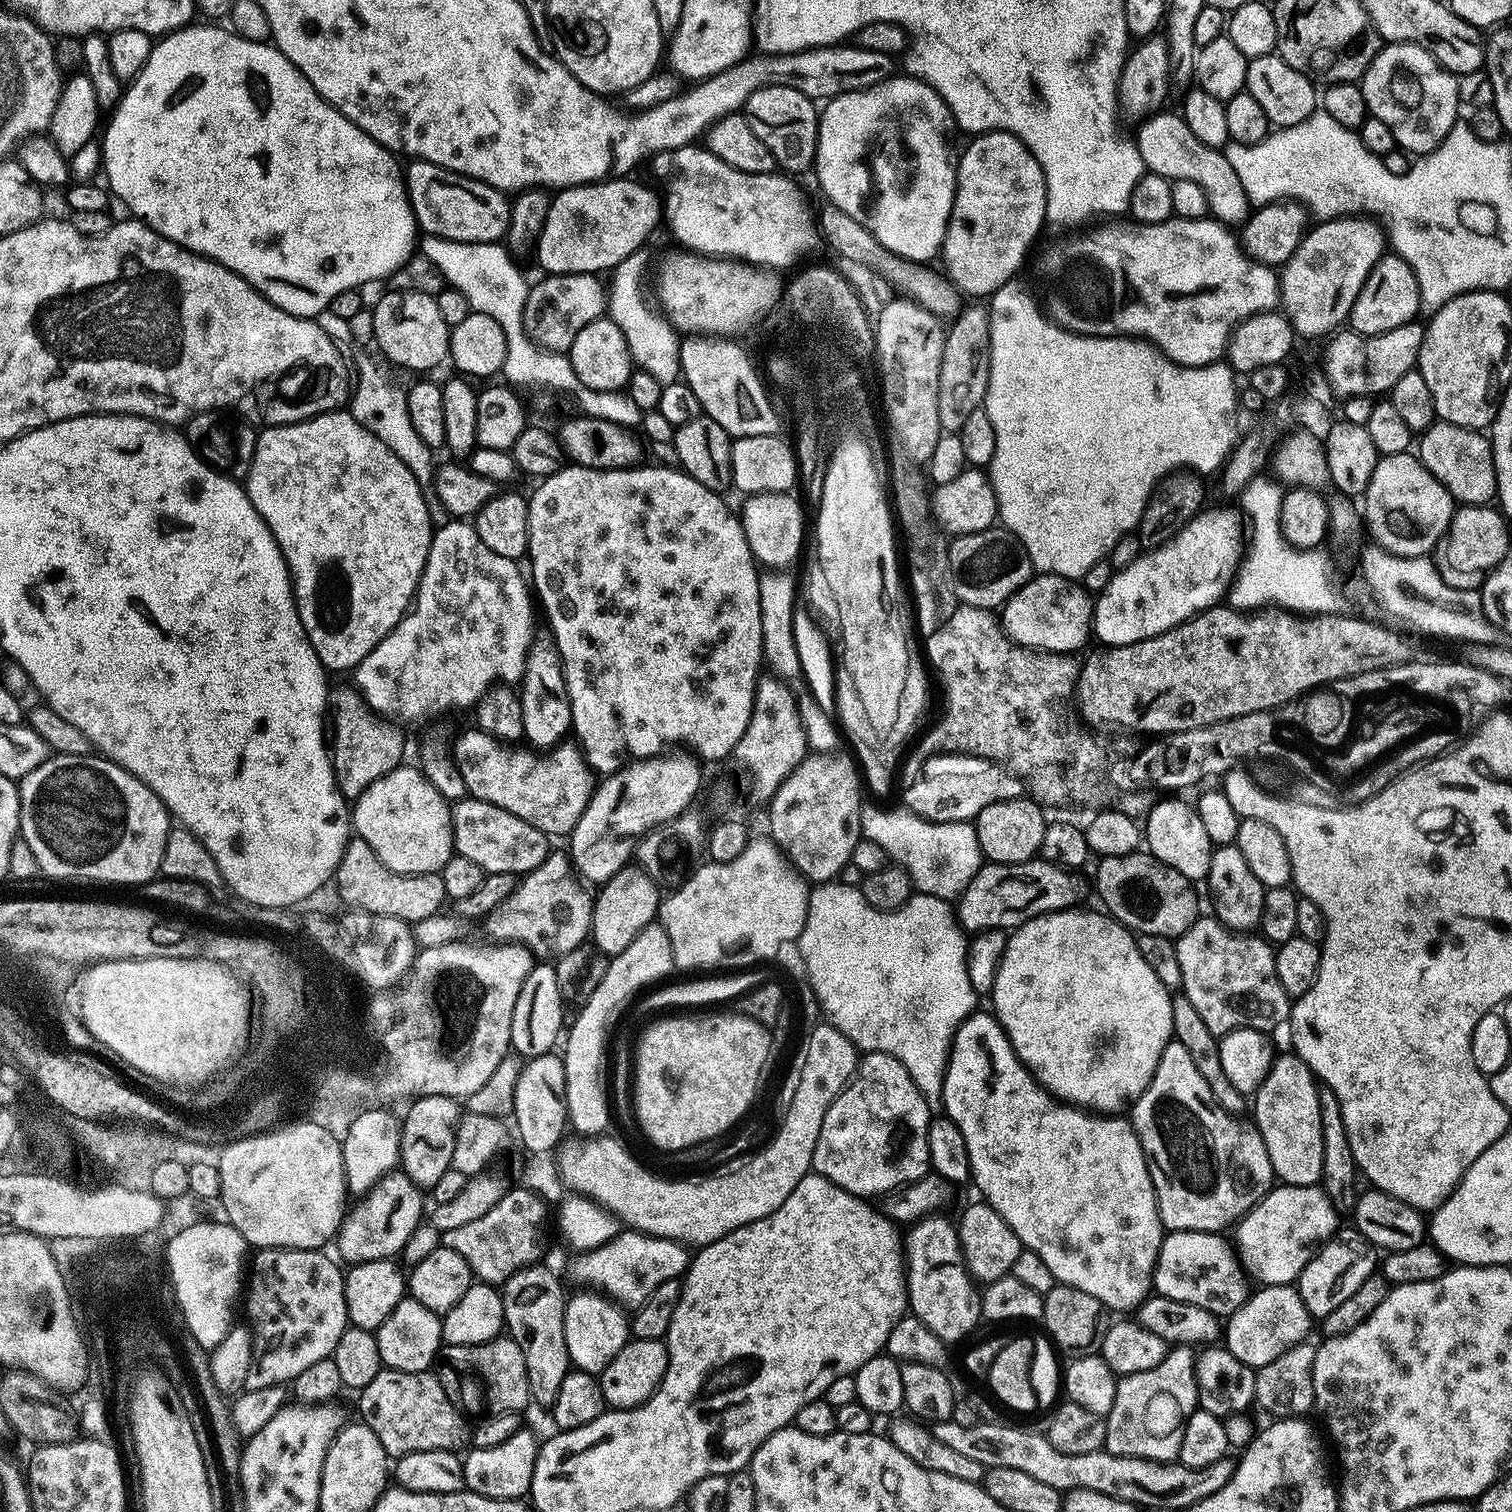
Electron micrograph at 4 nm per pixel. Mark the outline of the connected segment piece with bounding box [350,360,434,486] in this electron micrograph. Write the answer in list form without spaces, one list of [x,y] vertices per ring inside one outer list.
[[[364,360],[360,364],[360,377],[355,380],[350,392],[350,411],[355,420],[370,434],[374,434],[386,447],[408,467],[410,474],[420,485],[428,486],[434,480],[434,449],[422,440],[418,430],[414,430],[414,422],[410,422],[408,394],[403,387],[399,388],[388,377],[384,368],[379,368],[372,360]]]

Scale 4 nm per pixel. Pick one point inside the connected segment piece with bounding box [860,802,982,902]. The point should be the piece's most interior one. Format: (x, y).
(941, 857)

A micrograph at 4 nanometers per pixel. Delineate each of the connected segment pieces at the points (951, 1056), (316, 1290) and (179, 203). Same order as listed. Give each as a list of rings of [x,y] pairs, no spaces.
[[[973,1011],[972,1015],[960,1023],[956,1036],[952,1040],[952,1051],[948,1054],[948,1066],[944,1070],[944,1106],[946,1116],[954,1121],[958,1130],[965,1136],[966,1150],[969,1152],[969,1166],[971,1179],[980,1180],[980,1192],[983,1199],[999,1214],[1014,1230],[1014,1234],[1020,1239],[1021,1245],[1026,1246],[1044,1263],[1044,1268],[1053,1277],[1053,1281],[1085,1288],[1087,1292],[1095,1292],[1098,1302],[1105,1309],[1117,1308],[1120,1314],[1129,1308],[1135,1309],[1140,1301],[1145,1299],[1153,1291],[1152,1271],[1156,1268],[1156,1259],[1160,1253],[1160,1247],[1166,1235],[1164,1223],[1160,1220],[1160,1211],[1156,1201],[1154,1182],[1150,1178],[1148,1163],[1144,1157],[1144,1151],[1140,1140],[1136,1137],[1136,1130],[1127,1119],[1123,1120],[1120,1114],[1093,1114],[1080,1106],[1073,1106],[1068,1102],[1061,1102],[1053,1096],[1028,1068],[1016,1057],[1016,1051],[1008,1040],[1008,1033],[1000,1025],[991,1011]]]
[[[261,1248],[255,1253],[256,1257],[250,1260],[250,1275],[246,1280],[246,1300],[248,1296],[248,1312],[255,1316],[254,1323],[254,1343],[252,1346],[252,1365],[250,1366],[250,1374],[246,1374],[246,1382],[244,1387],[247,1390],[260,1390],[262,1387],[270,1387],[281,1382],[291,1382],[295,1380],[298,1374],[302,1374],[302,1370],[307,1370],[310,1366],[314,1366],[314,1362],[322,1362],[331,1357],[334,1346],[338,1346],[338,1338],[342,1338],[342,1334],[350,1327],[348,1323],[348,1311],[346,1310],[346,1294],[344,1293],[344,1277],[345,1273],[340,1272],[340,1268],[327,1256],[327,1251],[317,1250],[314,1248]]]
[[[196,27],[177,28],[176,31],[169,32],[163,38],[157,39],[153,43],[150,58],[146,58],[140,73],[123,89],[123,95],[115,104],[114,111],[111,113],[111,115],[113,114],[112,121],[109,122],[108,129],[104,132],[104,140],[102,139],[102,172],[103,175],[108,175],[107,187],[115,199],[117,196],[132,211],[129,213],[135,219],[147,224],[149,228],[153,228],[159,236],[165,236],[167,240],[173,240],[174,243],[181,244],[183,248],[189,248],[190,251],[197,252],[200,256],[206,256],[209,260],[216,260],[232,272],[237,272],[243,280],[253,284],[271,304],[278,305],[282,310],[286,310],[295,316],[316,318],[321,311],[329,307],[331,300],[336,295],[350,289],[359,289],[363,286],[362,284],[368,284],[371,280],[382,279],[383,276],[388,275],[407,260],[408,248],[415,249],[417,247],[418,236],[415,236],[415,234],[418,234],[418,225],[415,215],[412,213],[411,202],[408,200],[402,164],[396,161],[399,159],[389,149],[384,148],[374,138],[367,136],[358,126],[354,126],[354,122],[345,120],[337,108],[333,108],[332,105],[323,100],[314,90],[312,83],[297,70],[294,62],[290,62],[290,58],[286,58],[286,54],[280,52],[279,48],[275,46],[258,46],[254,41],[234,38],[233,33],[226,28],[225,32],[222,28]]]

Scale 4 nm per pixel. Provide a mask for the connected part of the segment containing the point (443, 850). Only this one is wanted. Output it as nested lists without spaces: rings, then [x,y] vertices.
[[[425,776],[420,780],[378,778],[351,805],[350,824],[376,857],[398,874],[439,873],[454,855],[452,808]]]

